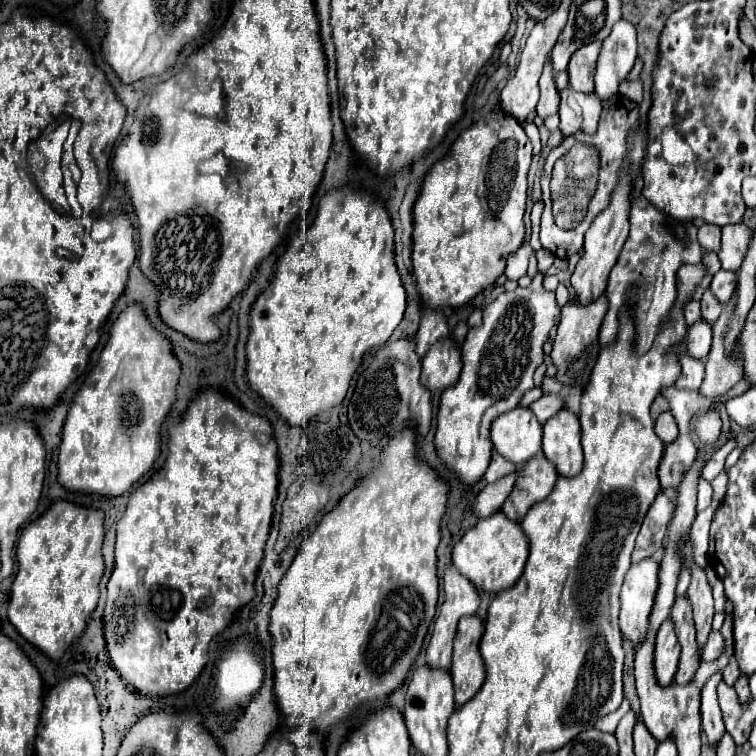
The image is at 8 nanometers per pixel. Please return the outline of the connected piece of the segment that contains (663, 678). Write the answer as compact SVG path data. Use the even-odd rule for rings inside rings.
M668 618L662 622L658 634L656 634L656 650L654 650L654 670L660 686L668 686L674 682L674 676L678 672L680 662L680 648L678 638L674 632L674 624Z

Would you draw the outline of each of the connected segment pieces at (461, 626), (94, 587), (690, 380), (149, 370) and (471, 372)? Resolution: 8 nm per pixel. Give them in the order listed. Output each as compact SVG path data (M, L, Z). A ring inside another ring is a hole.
M476 616L460 618L454 640L452 668L450 668L456 708L464 706L464 702L470 700L484 682L484 662L478 652L482 634L484 634L482 620L478 620Z
M56 500L50 510L24 526L20 534L16 548L18 574L10 592L8 620L52 660L58 660L82 636L98 604L98 584L104 574L102 542L104 512L66 500Z
M682 354L680 366L682 366L682 374L680 374L680 380L676 382L676 388L678 390L698 390L704 380L704 362L698 362Z
M130 304L112 324L110 338L100 354L96 368L88 374L82 388L78 388L72 408L68 410L62 444L58 452L58 480L64 488L74 492L96 492L104 496L120 496L132 488L160 456L160 426L176 400L176 384L180 376L180 362L172 352L170 340L154 328L140 304Z
M538 272L526 290L504 292L482 308L482 324L476 328L470 328L468 336L462 344L464 368L460 372L460 378L452 388L446 388L442 392L434 442L436 442L438 456L456 472L456 476L460 478L462 484L468 484L468 486L476 484L488 468L490 454L492 454L492 440L490 440L492 422L500 414L518 408L522 394L526 394L528 390L534 388L532 376L534 376L536 368L544 362L544 344L546 344L550 332L558 326L556 318L560 314L560 306L556 304L554 292L546 292L542 288L542 278L544 278L544 274Z

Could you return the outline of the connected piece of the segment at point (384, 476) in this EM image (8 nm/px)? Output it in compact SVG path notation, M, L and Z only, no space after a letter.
M406 428L386 444L380 458L374 460L372 470L358 480L358 484L336 504L336 508L332 512L324 514L318 528L303 540L290 568L286 570L282 582L278 584L278 598L270 612L270 616L272 616L270 634L272 634L272 642L274 642L274 648L272 648L274 694L278 698L278 706L286 718L288 728L306 726L308 730L327 733L332 724L336 724L338 720L348 716L358 704L388 696L404 682L414 658L418 656L418 652L422 648L422 642L428 634L428 626L434 620L434 612L436 612L436 602L438 602L436 548L440 544L440 520L446 512L448 488L450 486L440 478L440 474L418 454L414 430Z

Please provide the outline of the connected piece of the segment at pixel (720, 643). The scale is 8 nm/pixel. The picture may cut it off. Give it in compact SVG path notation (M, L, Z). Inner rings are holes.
M712 632L708 636L708 642L706 642L706 648L702 652L702 660L704 662L714 662L718 660L720 656L724 654L724 638L720 632Z

